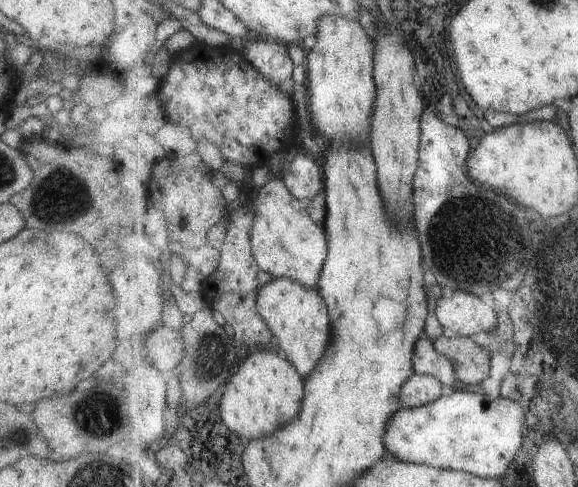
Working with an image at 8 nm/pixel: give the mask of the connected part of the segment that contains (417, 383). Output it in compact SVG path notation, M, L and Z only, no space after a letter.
M417 373L402 389L402 402L406 408L418 408L436 402L449 389L438 376Z

